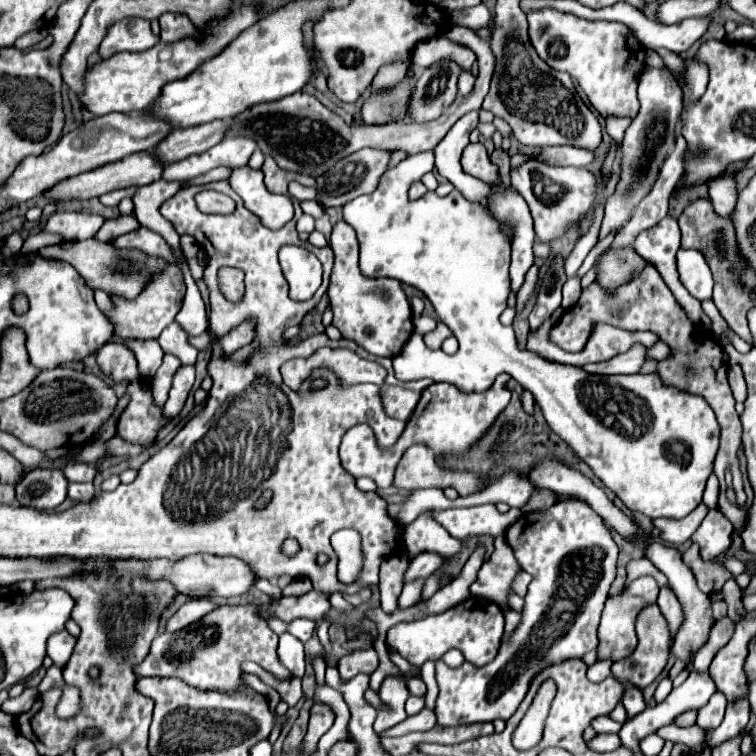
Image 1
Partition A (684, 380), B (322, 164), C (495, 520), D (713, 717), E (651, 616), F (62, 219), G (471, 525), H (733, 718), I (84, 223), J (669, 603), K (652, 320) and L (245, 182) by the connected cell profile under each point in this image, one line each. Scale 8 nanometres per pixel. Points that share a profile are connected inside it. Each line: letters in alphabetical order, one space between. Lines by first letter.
A K
B
C G
D
E
F I
H
J
L

